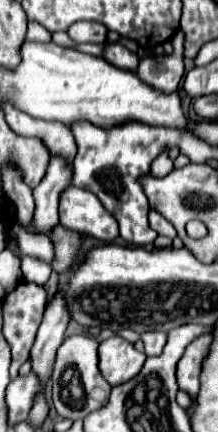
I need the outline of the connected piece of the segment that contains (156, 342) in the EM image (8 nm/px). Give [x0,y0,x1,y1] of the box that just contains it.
[141,332,167,356]

